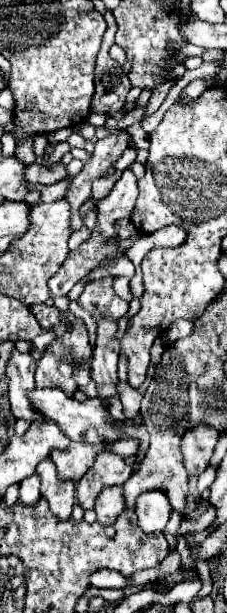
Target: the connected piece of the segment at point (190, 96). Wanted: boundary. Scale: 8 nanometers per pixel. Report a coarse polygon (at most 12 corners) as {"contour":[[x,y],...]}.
{"contour":[[202,79],[189,83],[180,94],[180,103],[196,99],[207,89]]}

